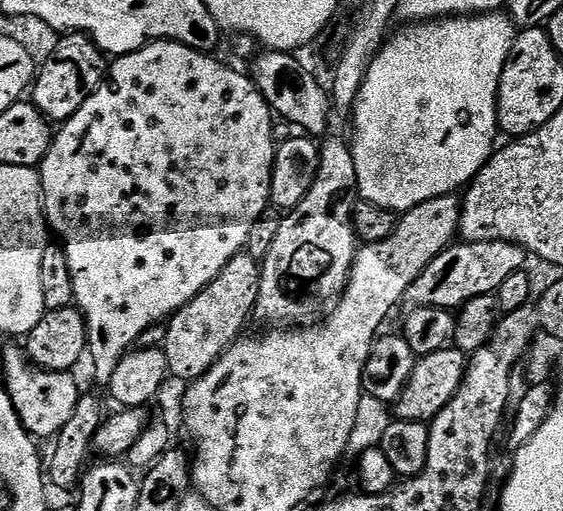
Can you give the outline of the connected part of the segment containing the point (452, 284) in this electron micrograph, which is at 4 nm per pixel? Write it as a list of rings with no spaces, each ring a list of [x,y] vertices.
[[[508,241],[460,242],[449,246],[421,272],[411,286],[408,298],[412,304],[435,306],[447,310],[460,308],[473,298],[490,296],[508,275],[520,272],[527,254],[519,245]]]

